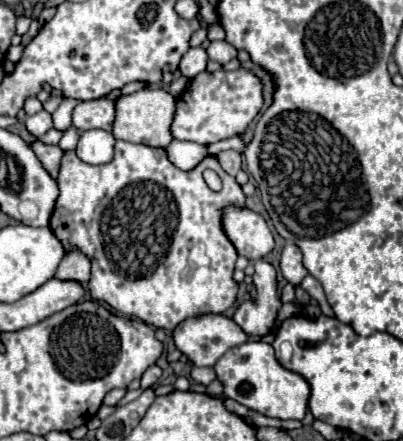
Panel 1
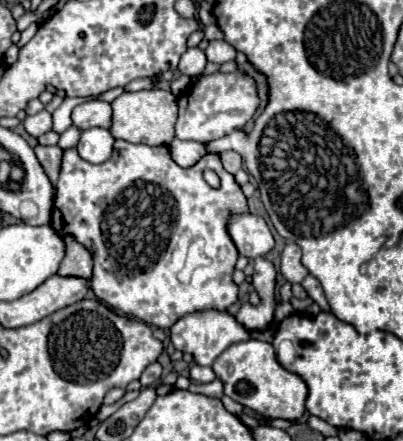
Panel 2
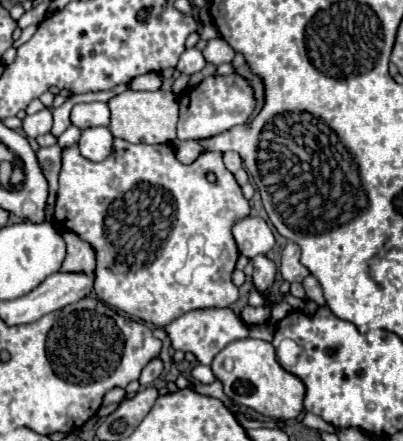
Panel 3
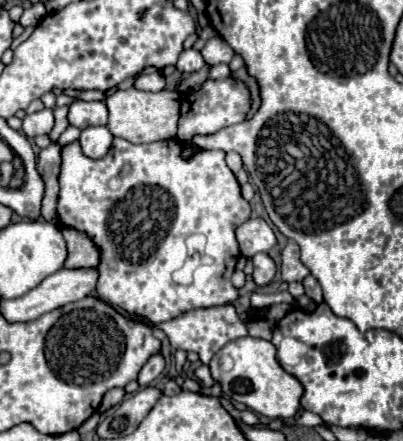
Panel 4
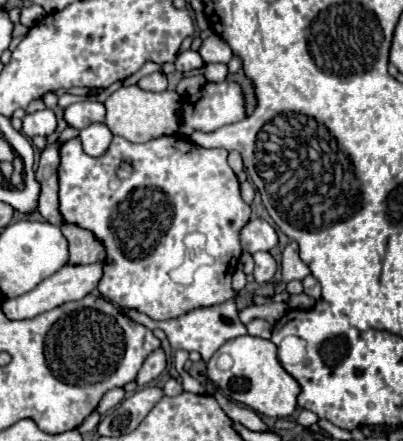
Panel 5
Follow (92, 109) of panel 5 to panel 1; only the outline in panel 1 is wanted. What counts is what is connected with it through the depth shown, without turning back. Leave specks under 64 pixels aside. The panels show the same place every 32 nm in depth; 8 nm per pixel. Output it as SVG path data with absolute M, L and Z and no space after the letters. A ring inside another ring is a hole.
M100 98L100 100L90 100L90 102L80 102L74 112L72 112L72 126L86 132L86 130L106 130L112 132L114 124L114 100Z

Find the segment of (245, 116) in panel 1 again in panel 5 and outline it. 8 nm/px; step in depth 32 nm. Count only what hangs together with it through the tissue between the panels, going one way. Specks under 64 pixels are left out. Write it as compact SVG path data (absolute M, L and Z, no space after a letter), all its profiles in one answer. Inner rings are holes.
M206 82L196 102L182 104L182 120L178 134L190 138L192 132L214 132L222 126L240 122L246 116L246 98L240 84Z

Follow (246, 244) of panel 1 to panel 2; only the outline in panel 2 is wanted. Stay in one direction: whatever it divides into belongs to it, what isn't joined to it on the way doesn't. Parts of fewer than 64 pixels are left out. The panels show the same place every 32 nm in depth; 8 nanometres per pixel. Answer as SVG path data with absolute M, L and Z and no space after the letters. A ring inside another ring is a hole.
M250 212L232 214L228 218L228 234L236 244L238 254L246 256L248 260L266 256L274 248L274 236L266 220Z

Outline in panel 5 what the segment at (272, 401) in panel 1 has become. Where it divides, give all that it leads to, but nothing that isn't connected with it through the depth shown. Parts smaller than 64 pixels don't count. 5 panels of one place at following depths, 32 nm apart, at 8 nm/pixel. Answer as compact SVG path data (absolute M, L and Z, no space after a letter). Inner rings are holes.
M240 336L228 340L208 362L208 376L218 386L218 390L228 396L232 402L244 404L254 412L270 418L288 418L296 410L296 396L300 394L300 384L280 366L276 358L276 346L270 340L254 338L254 336ZM220 354L230 354L234 364L230 370L218 370L216 362Z

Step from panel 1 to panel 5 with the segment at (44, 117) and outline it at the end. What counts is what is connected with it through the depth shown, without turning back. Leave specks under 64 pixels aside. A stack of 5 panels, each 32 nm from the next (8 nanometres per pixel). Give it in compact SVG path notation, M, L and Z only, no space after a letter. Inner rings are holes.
M48 108L46 110L40 110L40 112L34 112L34 114L26 114L26 118L24 118L22 132L28 138L32 138L36 134L50 136L54 130L56 130L56 116Z

